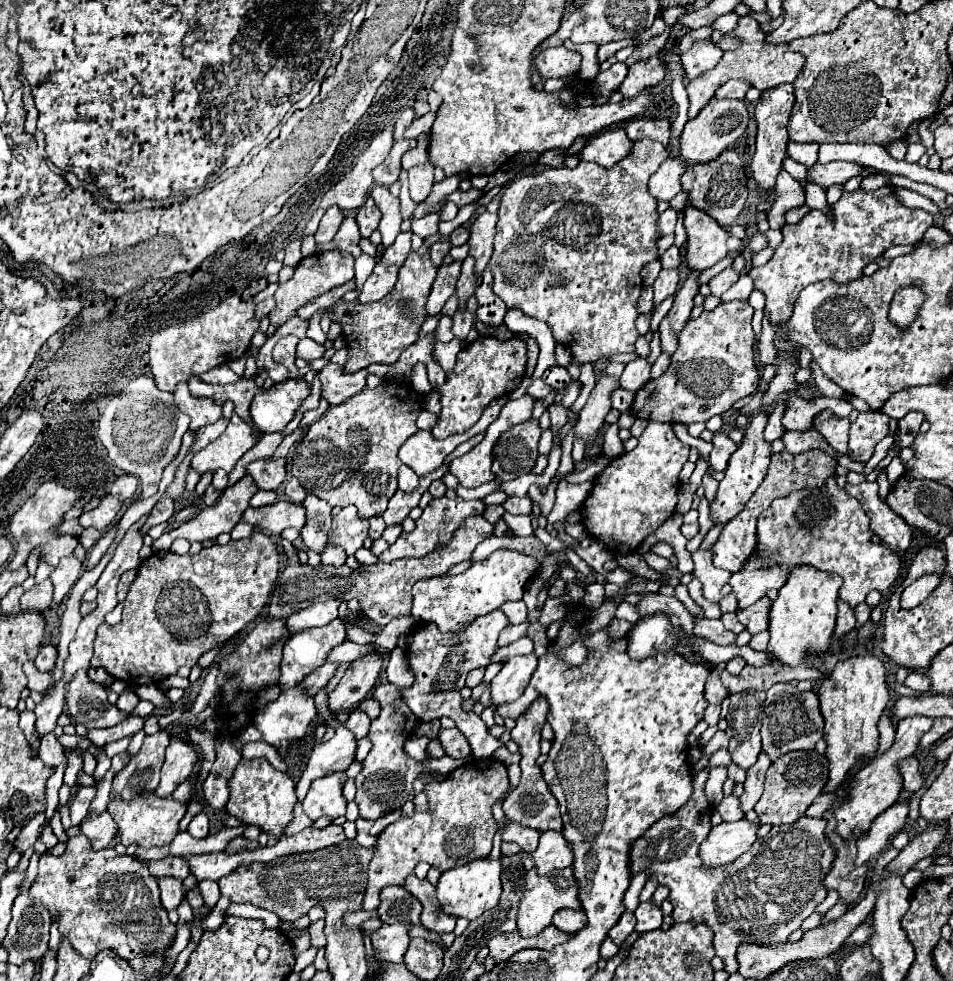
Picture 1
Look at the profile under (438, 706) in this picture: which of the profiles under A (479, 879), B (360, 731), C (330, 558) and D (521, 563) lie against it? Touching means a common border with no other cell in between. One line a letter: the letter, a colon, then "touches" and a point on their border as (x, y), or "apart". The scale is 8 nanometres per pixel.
A: apart
B: apart
C: apart
D: touches (460, 629)

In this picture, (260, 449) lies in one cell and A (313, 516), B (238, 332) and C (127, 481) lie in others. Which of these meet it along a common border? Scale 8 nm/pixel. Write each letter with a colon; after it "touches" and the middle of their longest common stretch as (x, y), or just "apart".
A: apart
B: apart
C: apart

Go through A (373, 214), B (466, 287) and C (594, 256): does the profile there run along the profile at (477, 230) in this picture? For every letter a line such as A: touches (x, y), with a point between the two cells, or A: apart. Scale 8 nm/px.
A: apart
B: touches (474, 265)
C: touches (493, 240)

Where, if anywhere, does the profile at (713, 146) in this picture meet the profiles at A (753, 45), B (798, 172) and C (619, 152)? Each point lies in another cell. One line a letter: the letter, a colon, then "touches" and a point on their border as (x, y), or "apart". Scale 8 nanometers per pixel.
A: touches (703, 108)
B: apart
C: apart

